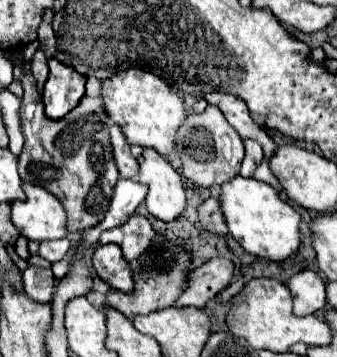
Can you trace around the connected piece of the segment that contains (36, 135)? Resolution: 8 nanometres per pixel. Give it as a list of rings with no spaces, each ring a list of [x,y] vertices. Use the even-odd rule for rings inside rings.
[[[22,73],[22,133],[24,133],[24,149],[20,153],[18,161],[18,171],[22,181],[40,185],[48,189],[52,195],[60,199],[68,213],[68,229],[70,231],[84,231],[88,227],[94,227],[100,223],[106,215],[106,209],[110,207],[110,197],[114,193],[114,185],[118,181],[118,167],[114,165],[114,155],[112,155],[112,145],[110,145],[110,133],[108,133],[108,113],[102,105],[102,97],[88,97],[84,95],[80,105],[72,109],[66,117],[54,121],[44,115],[44,103],[38,95],[36,81],[32,73]]]

